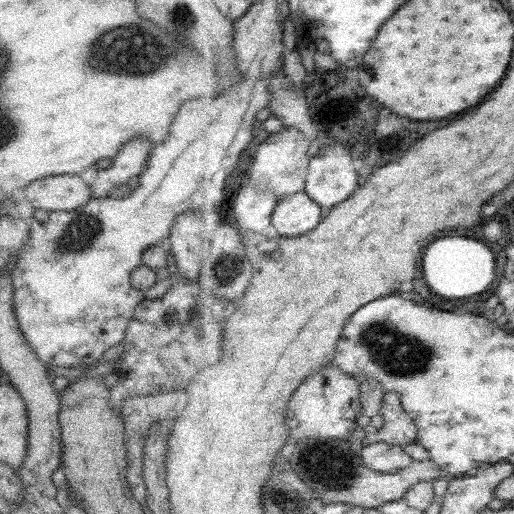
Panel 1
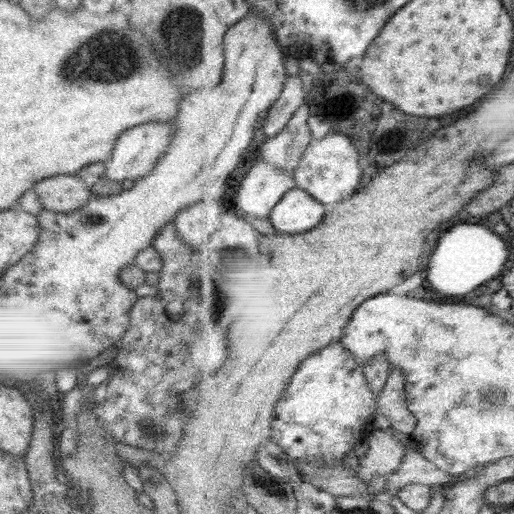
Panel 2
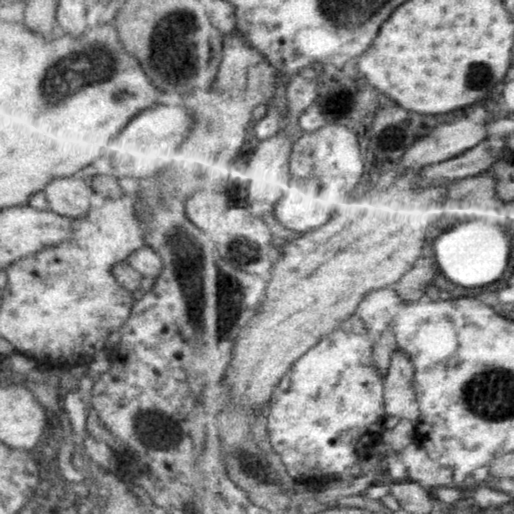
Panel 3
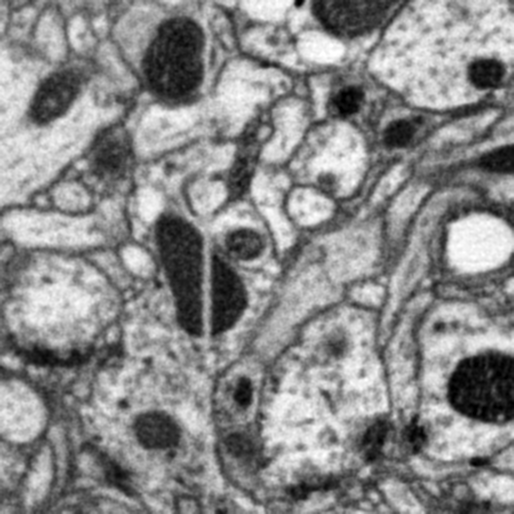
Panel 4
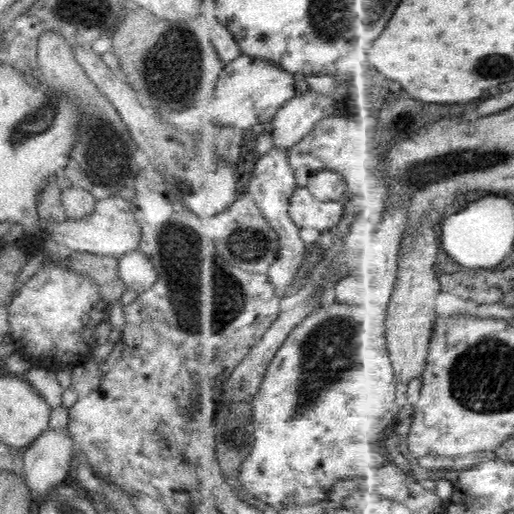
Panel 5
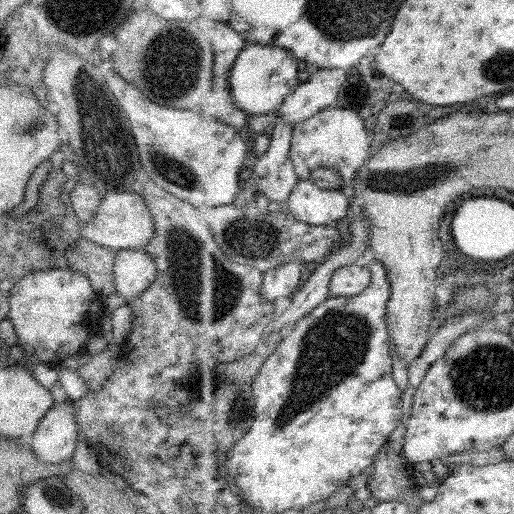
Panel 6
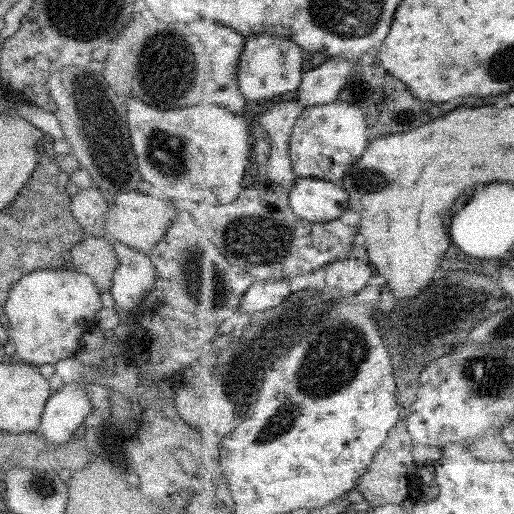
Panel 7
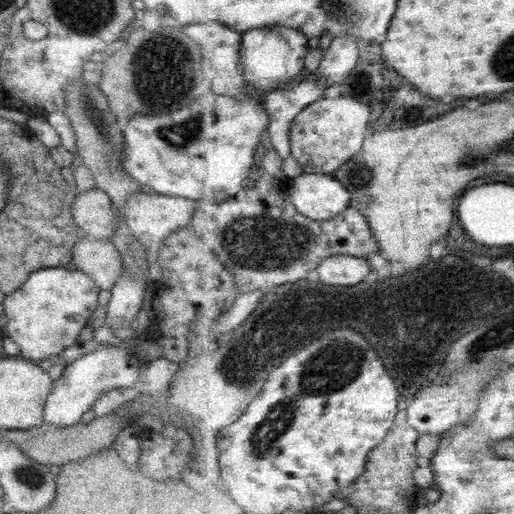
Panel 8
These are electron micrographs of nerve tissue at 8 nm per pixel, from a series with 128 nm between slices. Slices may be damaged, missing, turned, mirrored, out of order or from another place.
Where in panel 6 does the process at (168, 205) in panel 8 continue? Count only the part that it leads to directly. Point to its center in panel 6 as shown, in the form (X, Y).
(123, 223)

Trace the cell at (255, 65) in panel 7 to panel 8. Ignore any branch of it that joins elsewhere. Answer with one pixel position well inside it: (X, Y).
(270, 56)

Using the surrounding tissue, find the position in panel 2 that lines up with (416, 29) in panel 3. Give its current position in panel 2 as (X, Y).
(420, 30)

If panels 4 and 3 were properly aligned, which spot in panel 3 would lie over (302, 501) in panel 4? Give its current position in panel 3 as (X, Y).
(306, 502)

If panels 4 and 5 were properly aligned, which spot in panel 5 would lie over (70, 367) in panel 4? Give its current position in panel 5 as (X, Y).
(70, 372)

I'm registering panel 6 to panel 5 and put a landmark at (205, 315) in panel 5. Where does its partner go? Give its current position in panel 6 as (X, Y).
(205, 310)

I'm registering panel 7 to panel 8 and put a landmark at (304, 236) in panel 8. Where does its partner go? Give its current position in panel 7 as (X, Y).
(304, 236)

